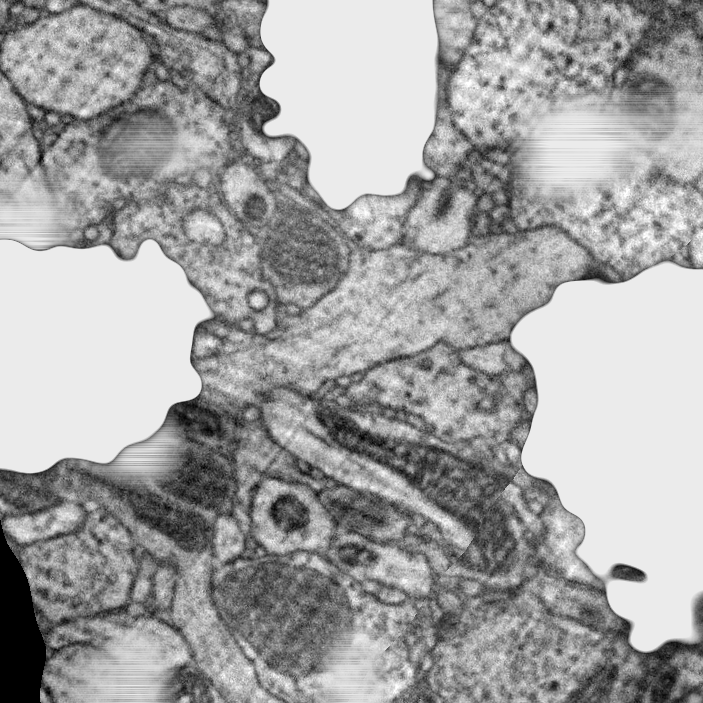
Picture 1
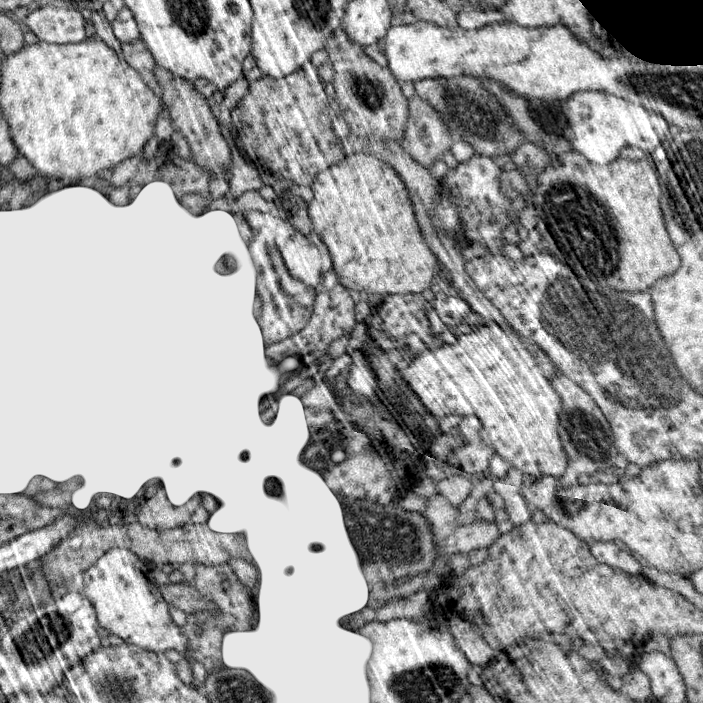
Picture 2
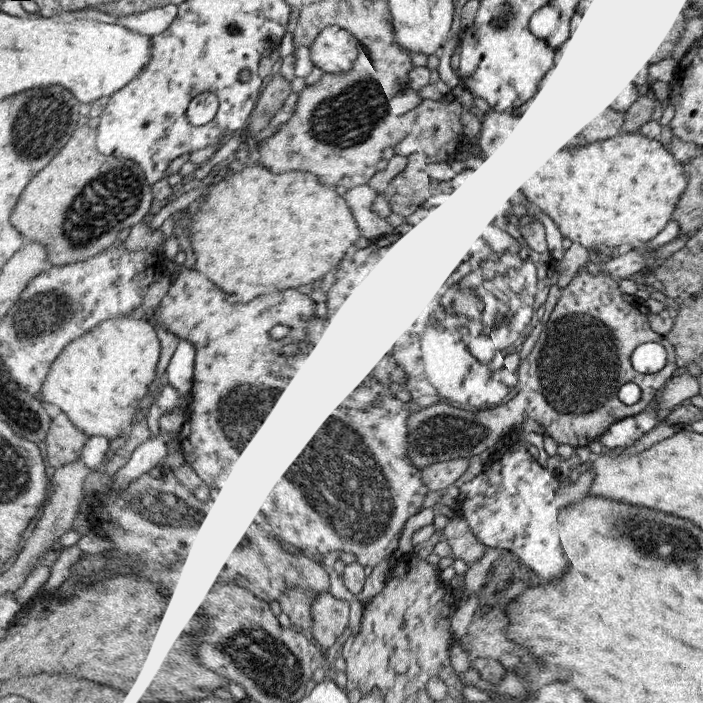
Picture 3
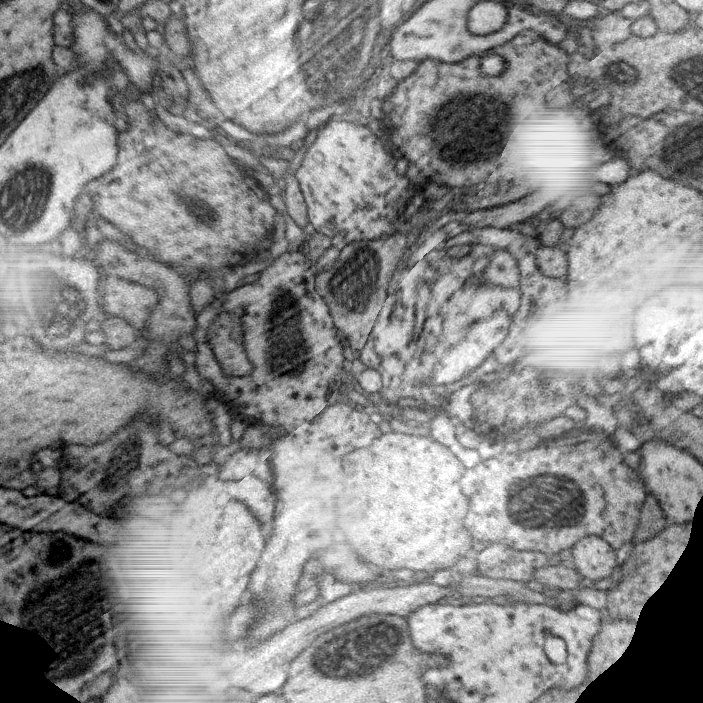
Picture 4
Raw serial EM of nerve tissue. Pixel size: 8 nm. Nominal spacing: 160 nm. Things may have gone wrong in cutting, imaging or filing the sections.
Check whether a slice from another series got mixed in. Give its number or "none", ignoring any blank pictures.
none

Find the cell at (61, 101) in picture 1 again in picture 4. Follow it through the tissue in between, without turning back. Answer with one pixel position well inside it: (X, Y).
(639, 240)

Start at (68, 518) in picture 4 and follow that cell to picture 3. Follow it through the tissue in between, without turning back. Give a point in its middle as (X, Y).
(1, 614)

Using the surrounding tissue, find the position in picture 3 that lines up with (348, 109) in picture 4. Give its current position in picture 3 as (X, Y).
(558, 469)

